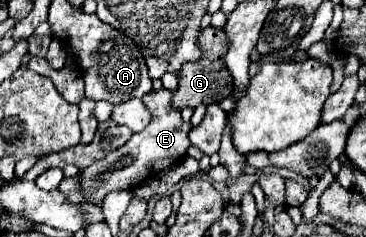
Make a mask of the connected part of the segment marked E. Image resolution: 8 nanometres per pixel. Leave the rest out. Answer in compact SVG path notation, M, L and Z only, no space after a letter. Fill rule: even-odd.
M163 87L159 91L149 91L143 97L143 103L151 113L151 121L145 127L145 131L135 133L125 143L125 149L119 149L119 153L123 153L121 155L123 159L121 161L111 159L109 163L107 163L107 159L101 159L101 161L95 161L89 167L81 169L79 179L81 179L81 191L85 195L85 201L91 201L93 205L101 205L101 201L107 193L119 191L119 189L131 189L133 185L139 185L139 183L155 177L159 171L167 169L169 165L173 165L175 161L185 157L185 153L189 149L187 133L191 129L191 123L183 121L181 113L171 107L171 93Z

